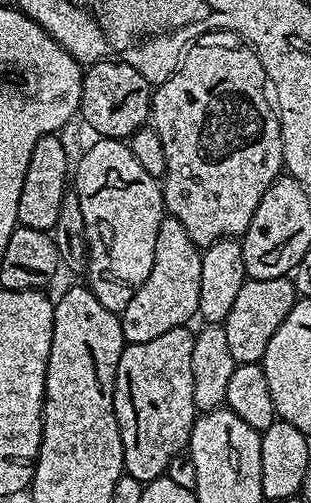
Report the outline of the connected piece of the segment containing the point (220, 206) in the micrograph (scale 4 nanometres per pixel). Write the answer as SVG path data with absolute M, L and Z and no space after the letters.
M196 47L192 55L183 56L174 74L153 90L150 121L156 135L160 135L160 147L164 147L166 175L160 184L165 212L184 223L188 239L199 247L216 243L222 237L241 238L248 223L252 223L252 215L256 215L256 207L260 207L260 199L264 199L264 191L284 169L282 125L268 96L260 59L244 51Z

